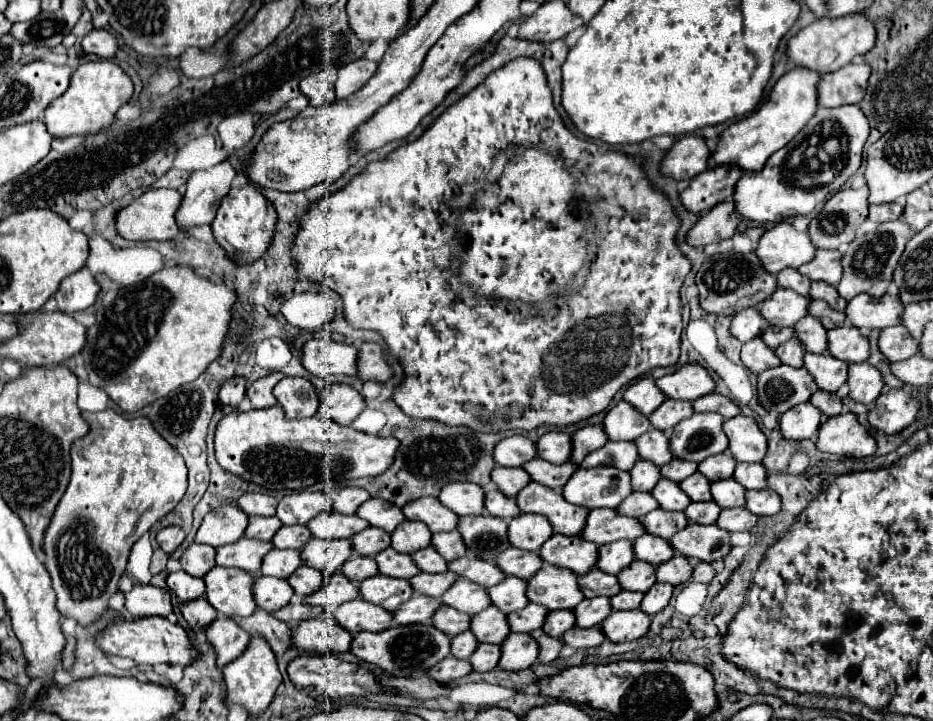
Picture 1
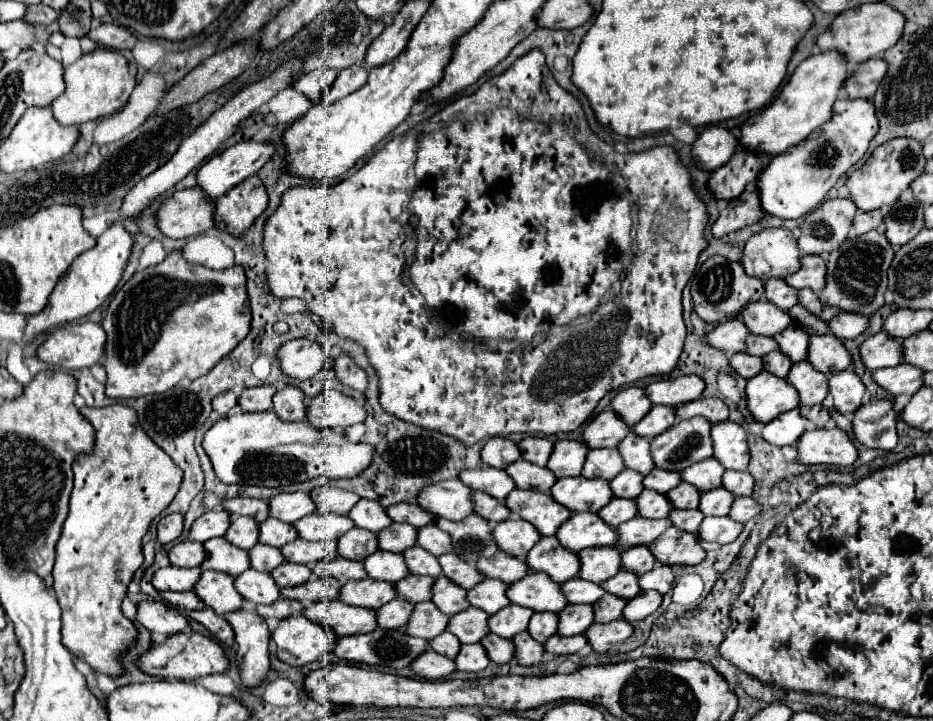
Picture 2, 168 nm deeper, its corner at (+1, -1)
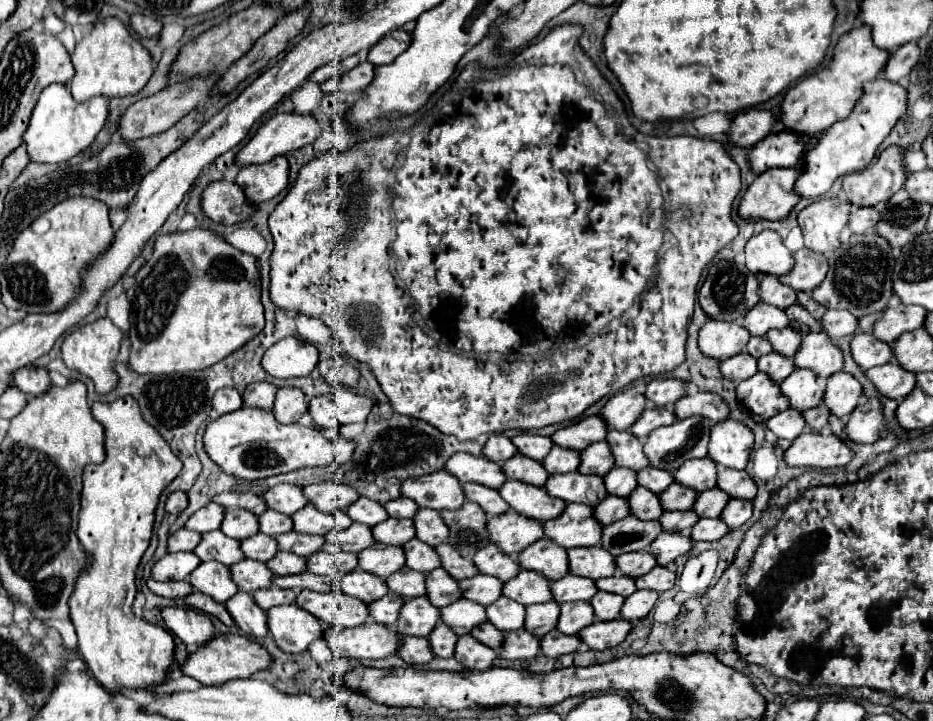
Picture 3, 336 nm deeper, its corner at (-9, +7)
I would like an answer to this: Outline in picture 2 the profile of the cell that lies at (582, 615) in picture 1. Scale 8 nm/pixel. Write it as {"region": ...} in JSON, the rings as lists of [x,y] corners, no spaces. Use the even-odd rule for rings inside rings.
{"region":[[[567,604],[559,612],[557,634],[559,636],[577,636],[577,634],[583,634],[591,624],[593,624],[593,606],[591,604],[581,604],[581,606]]]}

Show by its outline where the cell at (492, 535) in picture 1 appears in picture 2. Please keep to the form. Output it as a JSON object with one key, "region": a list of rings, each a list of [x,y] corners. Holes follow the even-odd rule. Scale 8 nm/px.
{"region":[[[469,514],[459,522],[439,518],[435,524],[451,536],[453,554],[457,554],[467,564],[475,564],[475,558],[489,558],[497,552],[497,544],[493,544],[489,524],[485,524],[485,520],[481,520],[481,516],[477,514]]]}

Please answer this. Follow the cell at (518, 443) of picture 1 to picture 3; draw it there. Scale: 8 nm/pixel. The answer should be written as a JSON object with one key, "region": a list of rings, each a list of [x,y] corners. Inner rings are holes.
{"region":[[[491,434],[483,448],[483,456],[489,460],[495,460],[497,464],[505,464],[515,454],[517,454],[515,444],[511,442],[511,438],[507,438],[503,434]]]}

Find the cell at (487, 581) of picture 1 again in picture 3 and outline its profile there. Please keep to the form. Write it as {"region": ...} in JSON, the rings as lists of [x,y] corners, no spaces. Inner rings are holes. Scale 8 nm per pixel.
{"region":[[[439,544],[435,550],[437,550],[437,554],[441,556],[443,568],[445,568],[455,580],[465,580],[465,578],[471,578],[471,576],[479,574],[479,570],[475,568],[475,564],[473,564],[471,560],[465,560],[451,544]]]}

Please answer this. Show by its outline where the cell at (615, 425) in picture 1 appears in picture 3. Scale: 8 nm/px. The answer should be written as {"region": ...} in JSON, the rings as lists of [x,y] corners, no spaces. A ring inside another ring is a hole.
{"region":[[[601,414],[597,416],[589,416],[577,424],[571,424],[567,428],[561,428],[557,430],[551,440],[553,444],[557,446],[563,446],[563,448],[573,448],[573,450],[585,450],[587,446],[591,446],[593,442],[599,442],[599,440],[605,440],[607,438],[607,422],[603,420]]]}

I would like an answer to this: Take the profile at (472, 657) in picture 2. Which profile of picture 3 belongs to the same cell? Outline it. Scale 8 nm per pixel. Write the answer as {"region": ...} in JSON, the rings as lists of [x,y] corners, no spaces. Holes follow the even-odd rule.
{"region":[[[459,636],[457,648],[455,648],[455,660],[461,662],[469,670],[489,670],[493,660],[497,658],[495,650],[487,648],[485,644],[479,644],[473,636]]]}

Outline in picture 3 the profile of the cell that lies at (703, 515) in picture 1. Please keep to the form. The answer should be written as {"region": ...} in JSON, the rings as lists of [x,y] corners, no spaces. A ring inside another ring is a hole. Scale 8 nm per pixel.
{"region":[[[693,510],[687,512],[663,512],[659,518],[663,530],[669,532],[681,532],[683,528],[691,528],[699,522],[699,516]]]}

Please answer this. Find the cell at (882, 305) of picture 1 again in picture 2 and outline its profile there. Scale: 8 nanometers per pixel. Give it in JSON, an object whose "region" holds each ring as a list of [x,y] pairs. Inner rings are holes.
{"region":[[[839,312],[827,322],[827,326],[829,326],[829,332],[839,340],[849,340],[863,334],[863,330],[867,328],[867,322],[869,318],[865,316],[853,316],[853,312]]]}

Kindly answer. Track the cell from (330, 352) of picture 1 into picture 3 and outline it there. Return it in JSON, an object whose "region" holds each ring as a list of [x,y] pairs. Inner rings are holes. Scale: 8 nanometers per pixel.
{"region":[[[287,336],[265,352],[261,364],[277,378],[309,376],[319,364],[319,350],[305,340]]]}

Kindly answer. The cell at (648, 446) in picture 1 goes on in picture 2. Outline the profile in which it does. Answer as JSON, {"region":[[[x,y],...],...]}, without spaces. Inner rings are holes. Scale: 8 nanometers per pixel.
{"region":[[[629,432],[625,436],[625,440],[621,440],[621,444],[617,446],[625,468],[631,468],[639,474],[647,474],[649,470],[653,470],[653,458],[649,452],[649,442],[633,432]]]}

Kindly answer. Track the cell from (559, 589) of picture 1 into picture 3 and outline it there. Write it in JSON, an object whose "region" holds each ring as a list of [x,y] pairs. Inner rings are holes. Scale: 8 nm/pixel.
{"region":[[[521,570],[515,578],[503,584],[503,596],[523,606],[551,602],[551,580],[547,580],[545,576],[539,576],[539,572]],[[535,598],[545,598],[545,600],[535,600]]]}

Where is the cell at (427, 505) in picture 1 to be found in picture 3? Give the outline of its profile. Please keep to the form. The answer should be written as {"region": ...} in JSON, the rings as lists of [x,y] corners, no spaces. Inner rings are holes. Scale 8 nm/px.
{"region":[[[401,496],[399,500],[391,500],[385,504],[387,512],[393,516],[393,518],[413,518],[415,512],[419,510],[419,506],[413,502],[413,500],[407,500],[405,496]]]}

